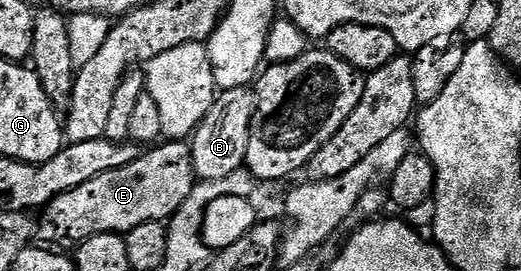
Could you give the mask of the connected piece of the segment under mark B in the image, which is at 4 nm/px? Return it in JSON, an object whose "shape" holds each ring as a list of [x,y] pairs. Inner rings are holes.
{"shape":[[[249,87],[223,91],[211,107],[191,140],[191,153],[196,176],[200,180],[215,181],[232,175],[244,166],[247,158],[251,122],[254,119],[258,94]]]}

